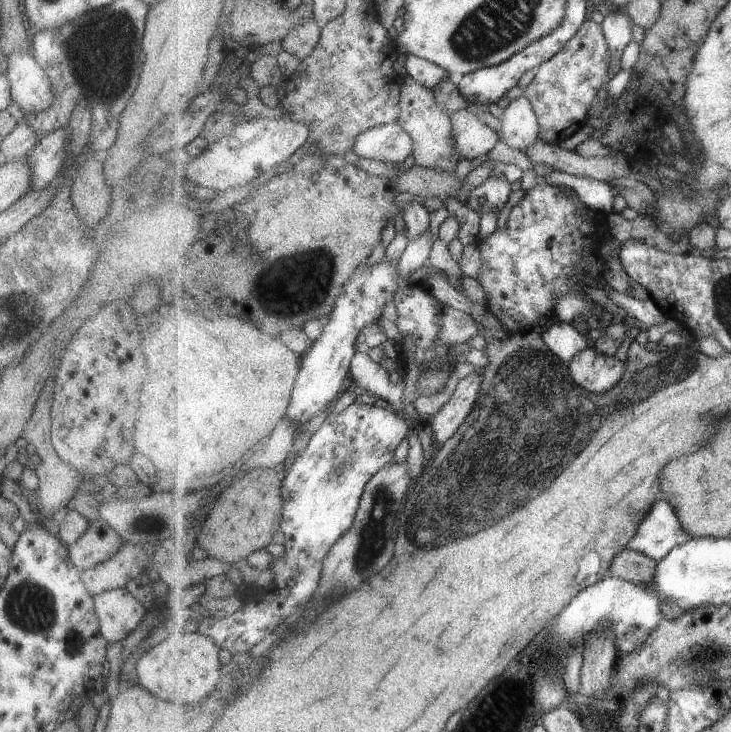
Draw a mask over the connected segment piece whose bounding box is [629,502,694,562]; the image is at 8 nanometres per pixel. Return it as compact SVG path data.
M656 502L637 537L630 542L629 549L648 554L660 562L676 546L690 542L693 538L682 523L676 507L670 502Z

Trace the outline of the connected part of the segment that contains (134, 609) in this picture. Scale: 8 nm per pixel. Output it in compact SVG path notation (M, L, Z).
M126 587L93 596L100 634L108 643L120 642L147 618L144 606Z

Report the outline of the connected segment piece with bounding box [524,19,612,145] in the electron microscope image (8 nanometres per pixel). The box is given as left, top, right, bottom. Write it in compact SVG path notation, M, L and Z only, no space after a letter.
M588 20L585 26L573 40L570 40L562 53L555 58L546 62L537 73L531 85L525 90L525 96L532 102L532 106L540 118L540 139L549 144L560 145L572 138L574 134L580 131L589 120L590 108L594 105L600 88L606 84L608 74L610 74L610 48L608 48L608 40L603 28L603 24L598 24L594 20Z

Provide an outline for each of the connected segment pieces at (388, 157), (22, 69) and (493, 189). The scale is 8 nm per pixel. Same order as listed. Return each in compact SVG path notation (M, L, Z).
M397 121L370 128L360 134L354 144L354 152L361 158L406 163L415 155L414 140Z
M24 48L14 50L6 60L6 76L10 82L11 98L24 114L41 112L54 104L56 96L52 92L50 78L30 51Z
M492 176L488 182L472 192L469 208L482 215L489 209L506 206L517 188L517 185L510 184L503 176Z

